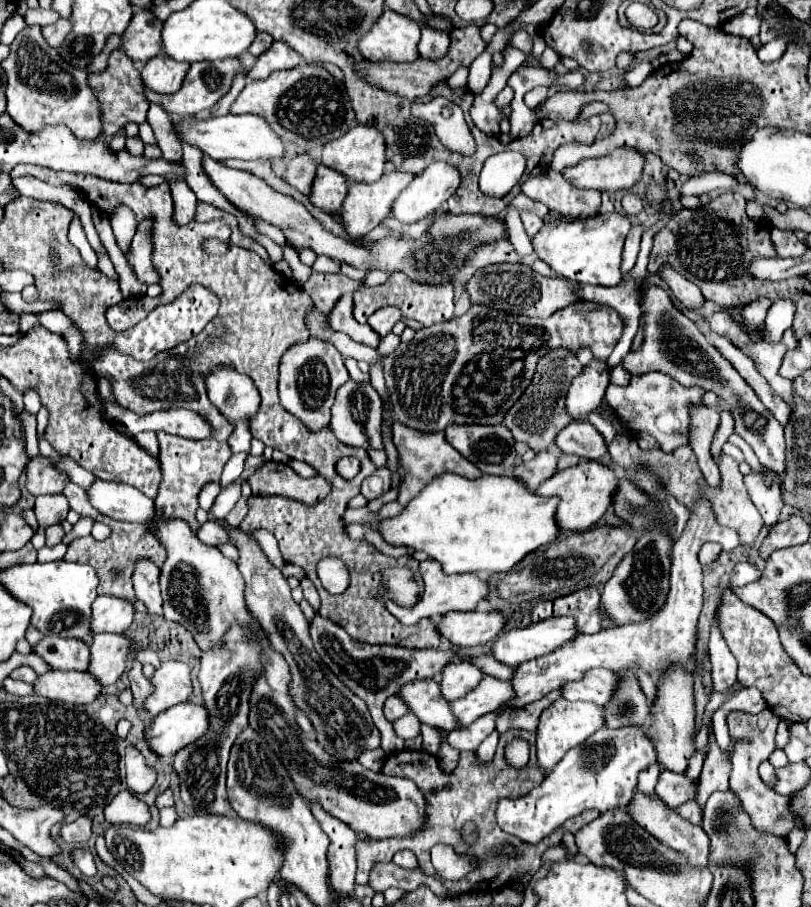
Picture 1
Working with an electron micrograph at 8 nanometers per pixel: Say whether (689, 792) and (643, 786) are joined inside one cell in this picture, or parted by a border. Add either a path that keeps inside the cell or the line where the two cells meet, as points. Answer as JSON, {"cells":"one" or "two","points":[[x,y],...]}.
{"cells":"two","points":[[656,797],[655,788],[657,787],[657,782],[663,768]]}

